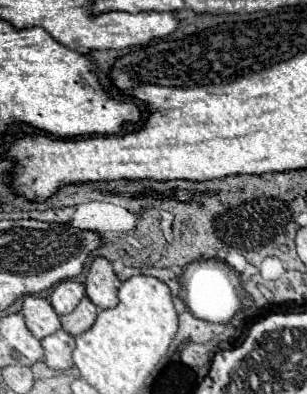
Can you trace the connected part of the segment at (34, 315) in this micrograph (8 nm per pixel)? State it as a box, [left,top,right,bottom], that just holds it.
[21,295,61,339]

